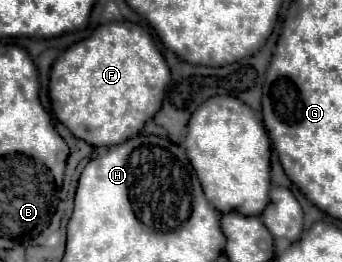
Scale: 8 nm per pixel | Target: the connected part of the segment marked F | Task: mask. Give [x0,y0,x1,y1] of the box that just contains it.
[50,22,170,146]

